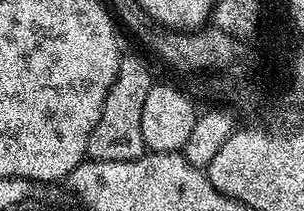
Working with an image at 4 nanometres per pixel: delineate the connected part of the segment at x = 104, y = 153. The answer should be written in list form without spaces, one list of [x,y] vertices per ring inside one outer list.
[[[121,56],[118,75],[110,91],[106,91],[106,103],[102,103],[102,115],[98,115],[94,131],[90,131],[88,157],[91,160],[122,163],[144,156],[146,150],[142,139],[142,106],[145,105],[146,95],[150,95],[153,84],[152,73],[142,58]]]

